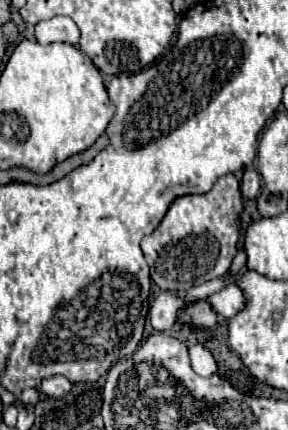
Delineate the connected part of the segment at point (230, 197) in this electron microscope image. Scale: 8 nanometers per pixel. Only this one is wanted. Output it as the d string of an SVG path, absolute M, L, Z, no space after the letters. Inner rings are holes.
M235 175L219 177L209 193L177 197L157 229L141 241L151 279L165 291L187 291L193 285L227 275L237 255L237 219L243 207L239 179Z

